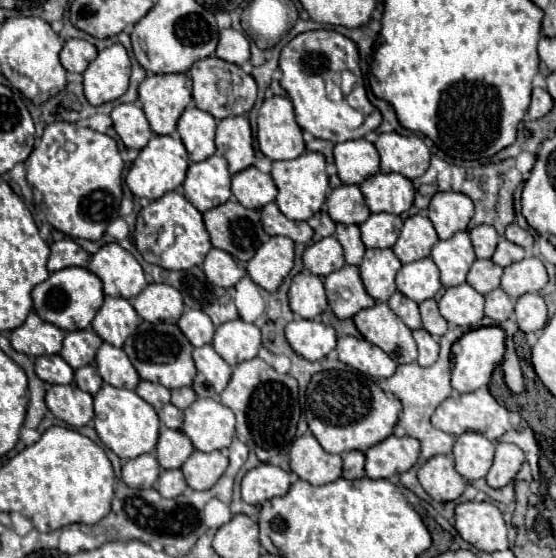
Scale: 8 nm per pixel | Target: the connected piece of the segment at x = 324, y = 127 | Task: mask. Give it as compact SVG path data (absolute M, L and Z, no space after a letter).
M317 29L317 31L307 31L307 33L297 35L281 49L279 69L283 73L279 83L287 91L291 103L295 107L297 123L303 131L309 131L313 137L341 143L341 141L349 141L349 139L361 139L381 125L381 113L367 99L363 75L359 69L357 47L345 35L341 35L337 31L327 31L327 29Z

